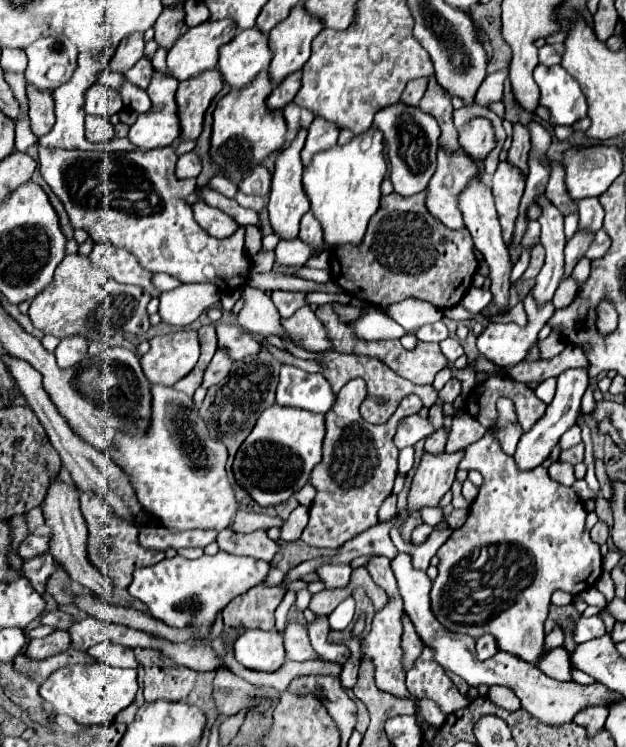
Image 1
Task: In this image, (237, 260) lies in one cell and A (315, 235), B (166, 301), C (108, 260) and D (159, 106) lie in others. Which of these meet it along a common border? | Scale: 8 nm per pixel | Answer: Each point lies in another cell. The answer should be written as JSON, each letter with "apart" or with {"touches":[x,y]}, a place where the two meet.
{"A":"apart","B":{"touches":[204,282]},"C":{"touches":[127,249]},"D":{"touches":[156,148]}}

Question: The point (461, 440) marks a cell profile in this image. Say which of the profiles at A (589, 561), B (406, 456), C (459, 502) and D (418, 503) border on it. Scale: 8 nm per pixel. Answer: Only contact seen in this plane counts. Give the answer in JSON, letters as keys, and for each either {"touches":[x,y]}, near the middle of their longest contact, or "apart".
{"A":{"touches":[477,440]},"B":"apart","C":"apart","D":{"touches":[454,452]}}

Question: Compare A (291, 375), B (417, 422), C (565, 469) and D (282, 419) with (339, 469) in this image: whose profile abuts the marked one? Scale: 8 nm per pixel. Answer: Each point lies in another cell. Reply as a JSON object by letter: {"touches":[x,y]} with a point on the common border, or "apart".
{"A":{"touches":[334,404]},"B":{"touches":[398,428]},"C":"apart","D":{"touches":[322,449]}}

